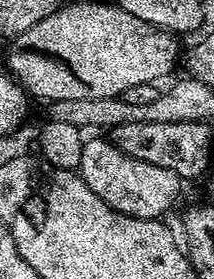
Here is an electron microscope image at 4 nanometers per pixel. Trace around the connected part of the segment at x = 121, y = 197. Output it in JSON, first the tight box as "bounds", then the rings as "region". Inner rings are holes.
{"bounds":[79,138,183,220],"region":[[[107,138],[86,139],[79,175],[85,179],[87,186],[91,186],[91,190],[95,190],[95,194],[99,194],[99,198],[103,198],[103,202],[107,202],[107,206],[111,206],[116,212],[144,220],[164,217],[164,212],[176,202],[177,191],[183,187],[181,177],[171,170],[163,170],[163,166],[151,166],[151,162],[139,162],[139,158],[131,158],[131,154],[123,154],[123,150],[119,150]]]}

